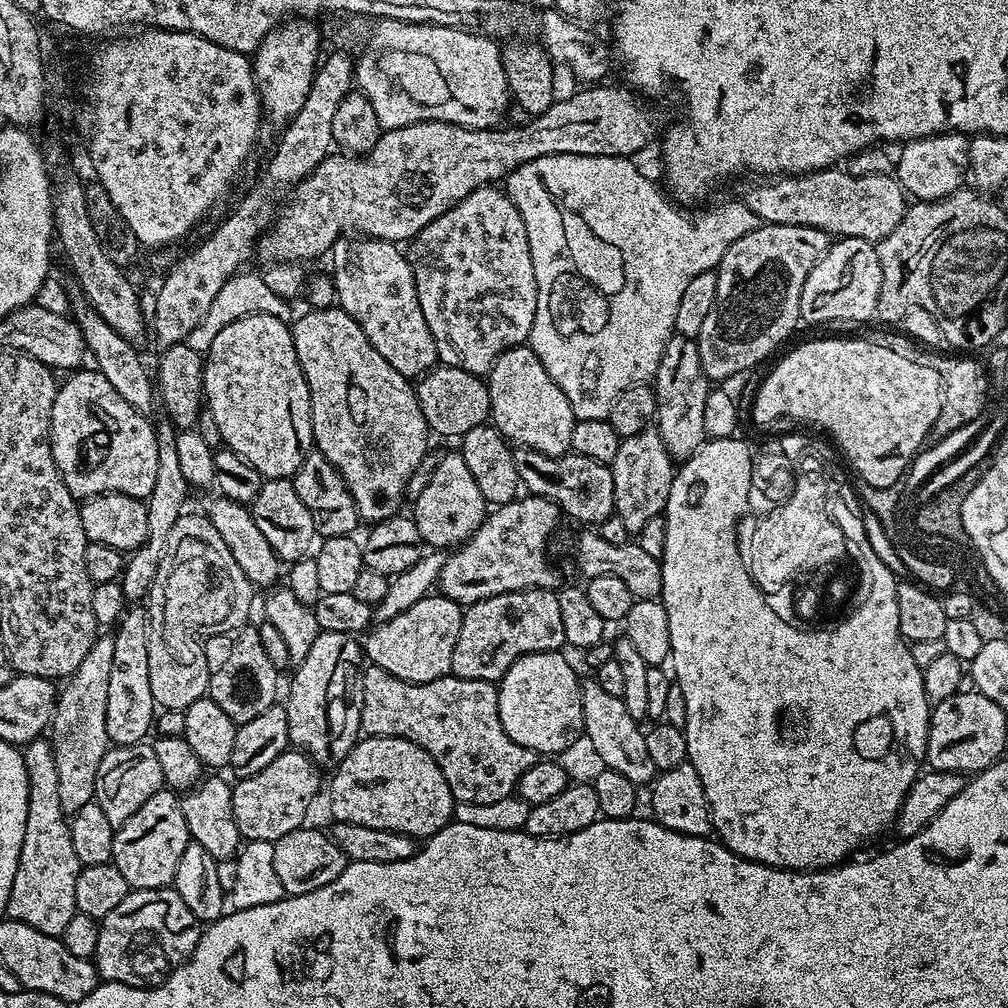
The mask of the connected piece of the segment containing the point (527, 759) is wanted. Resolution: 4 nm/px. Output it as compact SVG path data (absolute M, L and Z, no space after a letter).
M368 664L363 669L362 678L362 718L360 726L364 736L397 736L403 740L422 746L434 762L438 762L440 776L446 778L450 786L452 799L456 804L485 804L502 802L502 798L517 791L522 774L534 766L538 753L523 748L502 726L498 710L498 688L491 680L467 680L451 674L438 678L434 682L406 682L386 674L378 666Z

